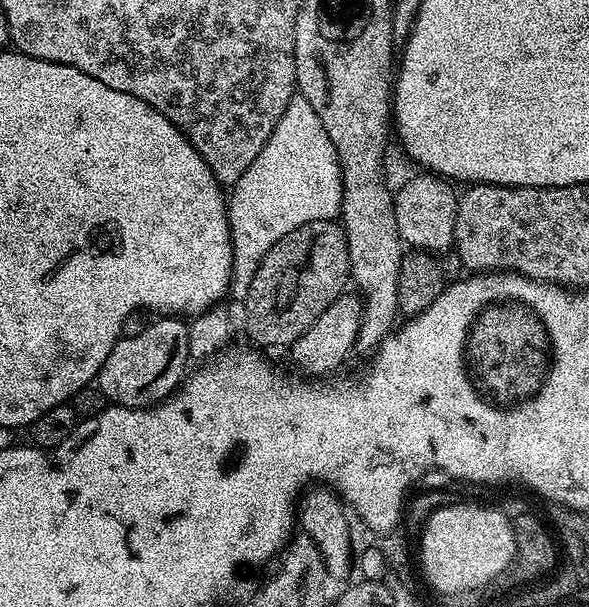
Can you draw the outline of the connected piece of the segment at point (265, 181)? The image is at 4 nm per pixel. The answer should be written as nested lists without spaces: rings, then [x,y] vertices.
[[[295,95],[287,103],[279,123],[275,123],[275,131],[267,139],[267,143],[259,151],[259,155],[243,171],[241,178],[233,184],[227,197],[229,215],[229,232],[233,234],[233,280],[232,296],[244,299],[247,287],[251,287],[251,279],[257,270],[257,264],[267,255],[267,251],[283,235],[295,231],[295,227],[303,227],[303,223],[316,221],[333,221],[341,211],[341,160],[337,158],[335,147],[323,131],[323,123],[319,123],[319,115],[315,115],[311,103],[300,95]]]

